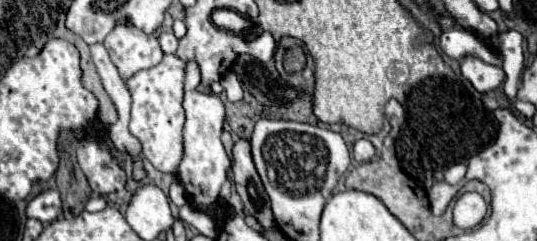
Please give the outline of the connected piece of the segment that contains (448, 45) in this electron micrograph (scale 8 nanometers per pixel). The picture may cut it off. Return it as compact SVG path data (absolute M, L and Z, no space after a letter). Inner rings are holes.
M437 18L437 20L439 20L439 26L443 28L441 48L447 56L461 60L467 54L477 54L477 58L481 58L485 62L501 64L501 56L495 50L491 50L489 46L485 46L483 40L477 38L473 32L455 28L451 18Z

